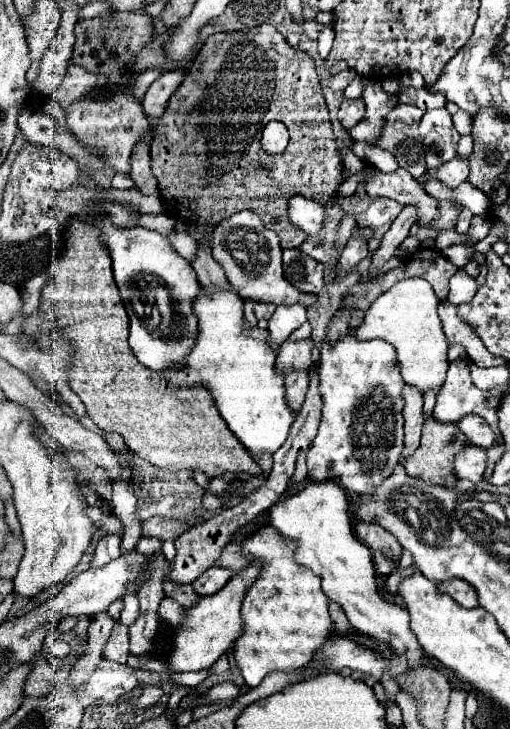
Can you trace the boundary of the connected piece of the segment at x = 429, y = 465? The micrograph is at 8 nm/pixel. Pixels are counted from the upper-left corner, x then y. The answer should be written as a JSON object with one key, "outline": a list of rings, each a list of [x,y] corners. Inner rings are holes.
{"outline":[[[429,415],[423,425],[419,447],[415,449],[413,455],[401,459],[401,465],[413,477],[421,477],[421,479],[437,483],[437,485],[453,485],[453,481],[457,477],[451,469],[451,461],[453,461],[455,453],[459,453],[461,449],[465,449],[469,445],[469,441],[465,441],[465,435],[461,435],[461,439],[455,439],[455,435],[457,435],[457,427],[453,423],[443,423],[443,421],[437,421],[435,417]]]}

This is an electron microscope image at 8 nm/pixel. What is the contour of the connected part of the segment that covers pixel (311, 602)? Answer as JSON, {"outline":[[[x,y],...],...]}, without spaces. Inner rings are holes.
{"outline":[[[267,525],[245,537],[241,551],[249,555],[251,561],[257,561],[261,569],[243,599],[243,633],[233,643],[233,657],[245,683],[257,687],[271,671],[299,669],[311,661],[313,649],[329,637],[329,599],[321,591],[319,575],[293,561],[293,545],[285,545],[273,527]]]}

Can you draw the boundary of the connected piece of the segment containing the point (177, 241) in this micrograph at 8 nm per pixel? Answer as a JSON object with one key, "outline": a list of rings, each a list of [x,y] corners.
{"outline":[[[173,229],[173,233],[167,237],[169,243],[173,245],[173,249],[187,261],[193,259],[193,251],[197,251],[197,241],[195,237],[189,233],[189,231],[179,231],[179,229]]]}

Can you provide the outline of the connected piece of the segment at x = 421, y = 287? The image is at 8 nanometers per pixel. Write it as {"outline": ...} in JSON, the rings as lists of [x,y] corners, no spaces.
{"outline":[[[403,279],[385,291],[371,303],[363,323],[353,331],[357,341],[383,339],[397,351],[397,361],[405,383],[419,387],[421,391],[437,389],[445,383],[447,361],[447,339],[441,329],[437,315],[439,299],[425,279]]]}

